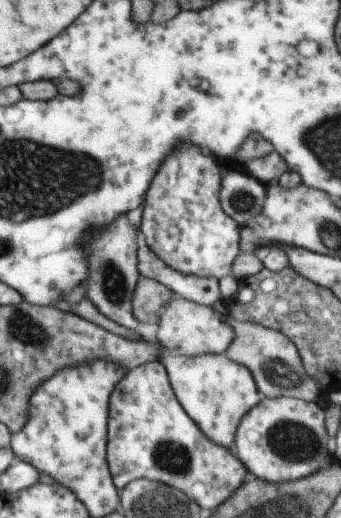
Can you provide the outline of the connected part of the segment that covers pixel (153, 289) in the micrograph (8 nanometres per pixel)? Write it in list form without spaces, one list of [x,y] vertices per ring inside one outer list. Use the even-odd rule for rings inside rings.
[[[144,276],[135,285],[131,311],[137,322],[158,324],[163,306],[174,298],[174,293],[163,283]]]

